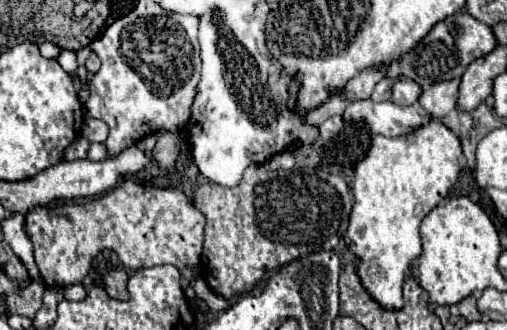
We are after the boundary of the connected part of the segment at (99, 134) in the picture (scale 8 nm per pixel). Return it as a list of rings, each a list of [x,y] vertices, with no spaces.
[[[86,118],[84,128],[82,128],[82,136],[88,142],[104,142],[108,138],[108,126],[106,126],[106,122],[102,122],[98,118]]]

